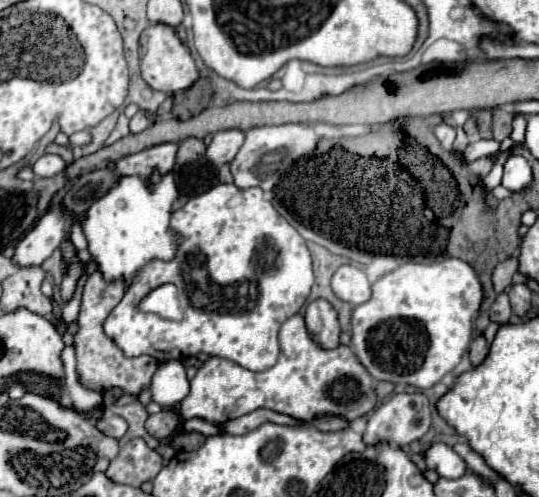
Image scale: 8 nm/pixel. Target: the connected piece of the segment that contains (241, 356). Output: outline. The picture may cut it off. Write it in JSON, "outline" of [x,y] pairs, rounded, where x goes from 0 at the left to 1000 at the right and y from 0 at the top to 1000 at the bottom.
{"outline":[[[406,368],[384,388],[354,396],[332,425],[317,433],[314,461],[336,473],[328,517],[321,517],[321,525],[276,525],[247,573],[328,573],[336,614],[343,614],[343,642],[310,646],[288,630],[262,630],[254,622],[258,594],[236,581],[224,610],[195,646],[195,674],[206,678],[236,718],[254,718],[265,710],[332,710],[336,718],[384,710],[425,722],[462,746],[492,746],[506,738],[518,714],[514,666],[525,646],[558,626],[581,573],[577,513],[566,481],[544,461],[544,453],[529,445],[529,437],[506,421],[499,396],[481,376],[443,380],[432,368]]]}

